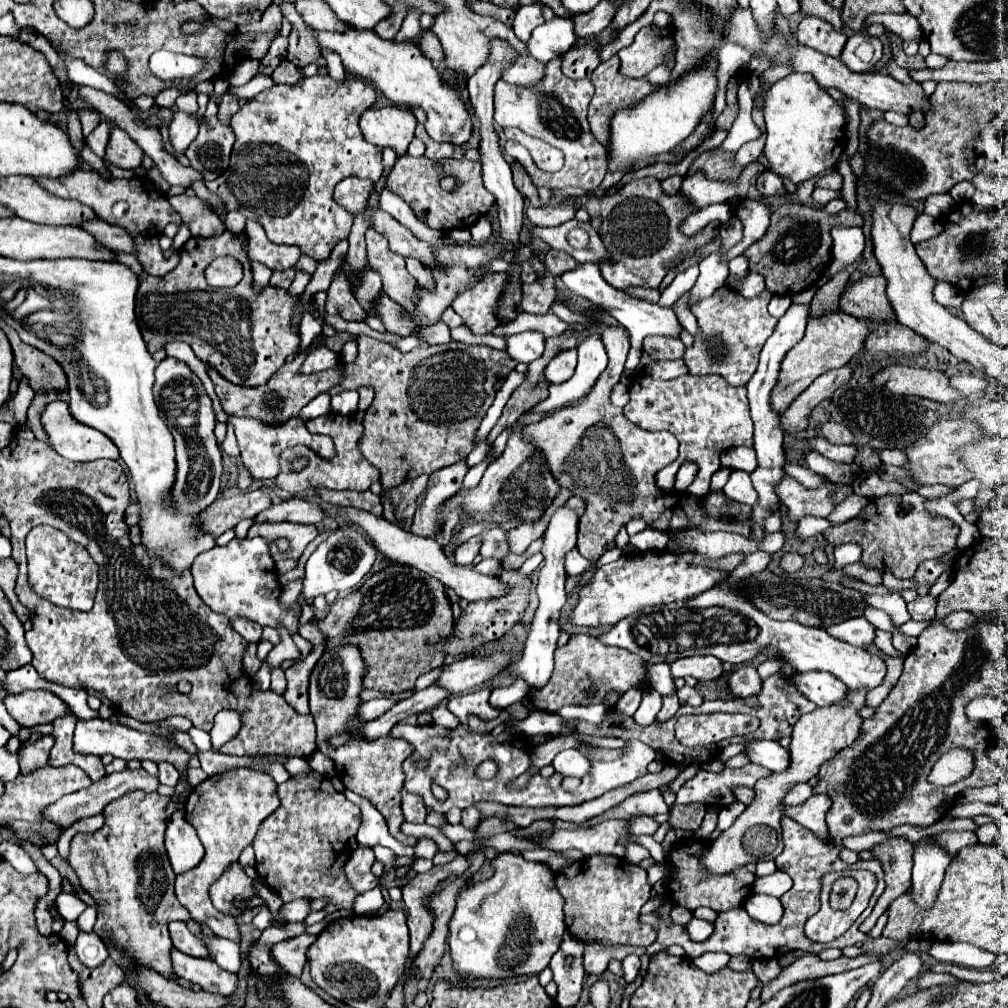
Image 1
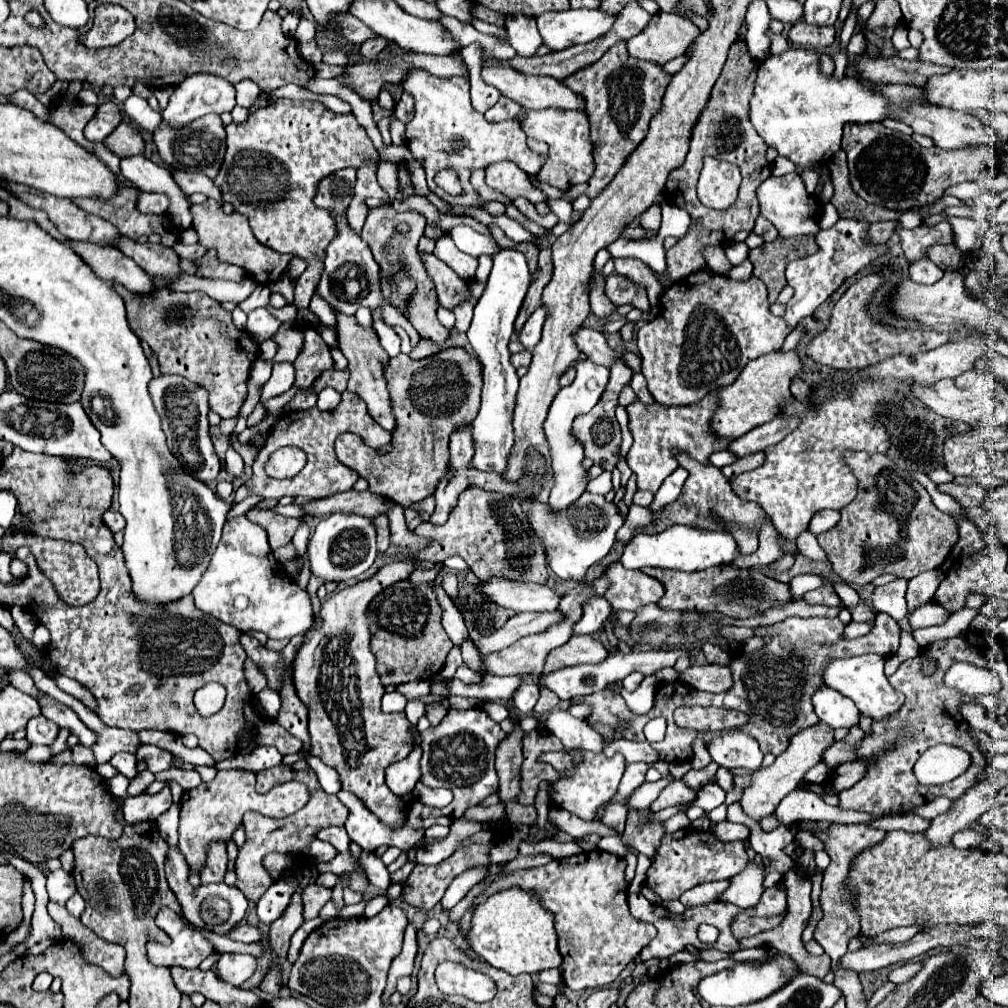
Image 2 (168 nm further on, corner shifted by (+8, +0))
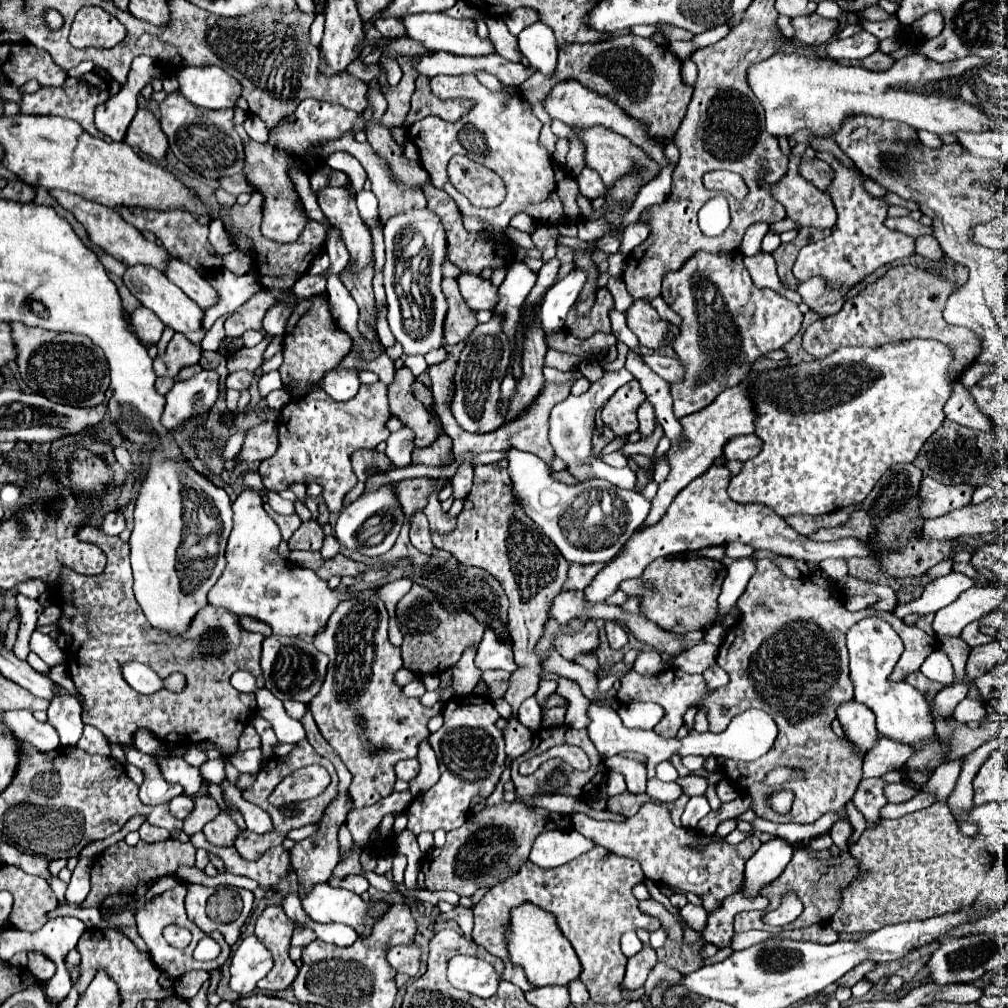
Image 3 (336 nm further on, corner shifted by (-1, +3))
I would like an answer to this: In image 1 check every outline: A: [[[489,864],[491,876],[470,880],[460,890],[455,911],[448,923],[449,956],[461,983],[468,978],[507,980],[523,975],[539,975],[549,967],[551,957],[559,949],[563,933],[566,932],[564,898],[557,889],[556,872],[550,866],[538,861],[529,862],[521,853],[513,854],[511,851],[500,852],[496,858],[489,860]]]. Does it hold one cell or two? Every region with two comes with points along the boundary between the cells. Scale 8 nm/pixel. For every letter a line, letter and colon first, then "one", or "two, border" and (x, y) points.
A: one

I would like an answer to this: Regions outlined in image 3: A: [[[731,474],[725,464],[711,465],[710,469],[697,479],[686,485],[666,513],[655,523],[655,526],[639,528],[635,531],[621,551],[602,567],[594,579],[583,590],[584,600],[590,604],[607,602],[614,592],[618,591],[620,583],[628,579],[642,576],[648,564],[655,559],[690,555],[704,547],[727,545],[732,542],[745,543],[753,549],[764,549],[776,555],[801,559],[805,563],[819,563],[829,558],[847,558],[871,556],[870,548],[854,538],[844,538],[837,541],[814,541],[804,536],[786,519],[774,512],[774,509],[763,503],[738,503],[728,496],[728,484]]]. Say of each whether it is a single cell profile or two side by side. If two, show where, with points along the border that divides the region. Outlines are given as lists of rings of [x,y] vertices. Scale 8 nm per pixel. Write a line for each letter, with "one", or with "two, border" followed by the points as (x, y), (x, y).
A: one

